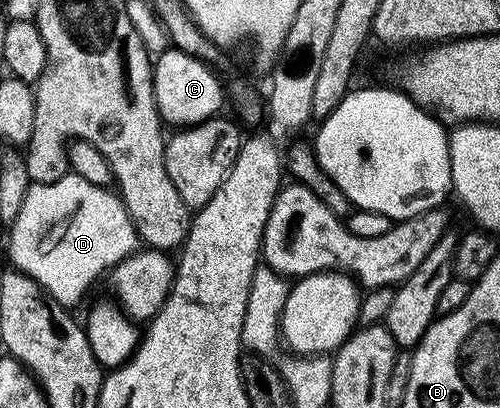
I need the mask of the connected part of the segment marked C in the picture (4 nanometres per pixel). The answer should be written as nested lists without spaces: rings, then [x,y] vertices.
[[[168,47],[154,57],[151,81],[159,119],[164,125],[200,124],[202,120],[212,119],[218,113],[215,111],[225,104],[225,84],[219,81],[215,72],[218,71],[212,65],[185,54],[179,48]]]

